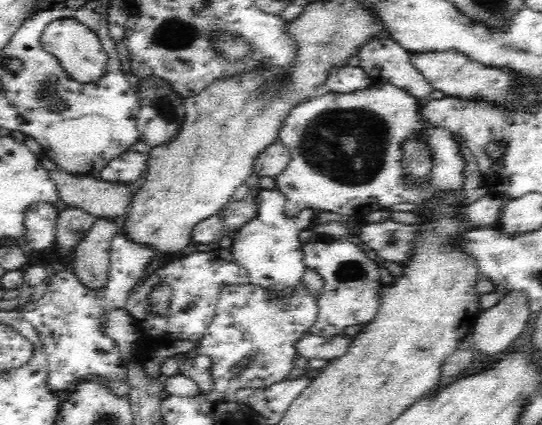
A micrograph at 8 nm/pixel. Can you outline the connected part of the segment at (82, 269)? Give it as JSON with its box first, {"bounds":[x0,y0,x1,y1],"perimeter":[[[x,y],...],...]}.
{"bounds":[70,218,120,292],"perimeter":[[[98,218],[94,226],[90,227],[90,231],[85,233],[80,243],[74,249],[75,259],[70,264],[71,269],[74,272],[74,276],[90,292],[102,292],[107,289],[110,280],[110,244],[117,233],[120,233],[120,230],[114,221],[106,218]]]}

